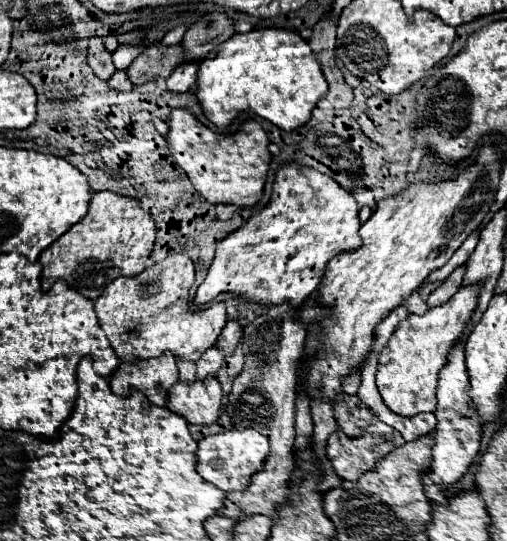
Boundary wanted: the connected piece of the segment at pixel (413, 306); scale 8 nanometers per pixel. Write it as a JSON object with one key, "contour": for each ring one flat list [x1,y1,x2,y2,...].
{"contour":[[412,292,412,294,410,294,410,298,406,296,402,304,404,304,410,312,414,312,414,314,424,314,424,312,428,310,428,304,420,298,420,294,418,294,418,292]]}

